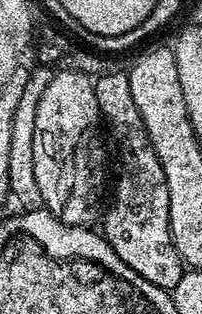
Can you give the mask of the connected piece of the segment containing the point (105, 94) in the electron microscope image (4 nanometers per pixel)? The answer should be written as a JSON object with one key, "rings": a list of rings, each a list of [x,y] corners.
{"rings":[[[104,72],[95,79],[96,99],[100,109],[101,119],[112,129],[112,138],[116,141],[116,146],[120,149],[120,171],[116,174],[116,183],[112,186],[112,199],[108,202],[108,207],[104,210],[104,230],[103,237],[108,239],[108,243],[114,248],[114,252],[123,262],[138,276],[150,280],[158,288],[172,291],[178,284],[178,280],[186,272],[183,258],[176,250],[176,245],[172,239],[170,224],[170,196],[166,188],[166,180],[162,172],[162,164],[150,144],[148,134],[144,131],[144,125],[140,119],[138,108],[134,104],[134,96],[130,96],[130,84],[127,73],[110,74]]]}

